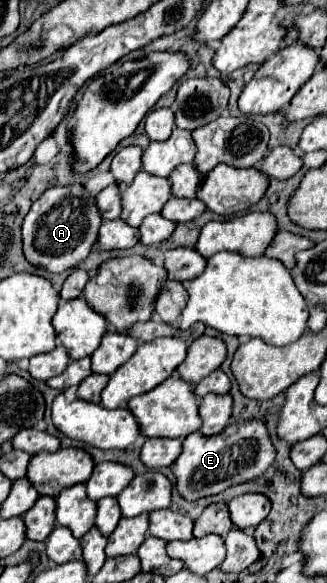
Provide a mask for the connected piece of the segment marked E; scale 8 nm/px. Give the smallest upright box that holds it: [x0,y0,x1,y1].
[174,419,276,501]

